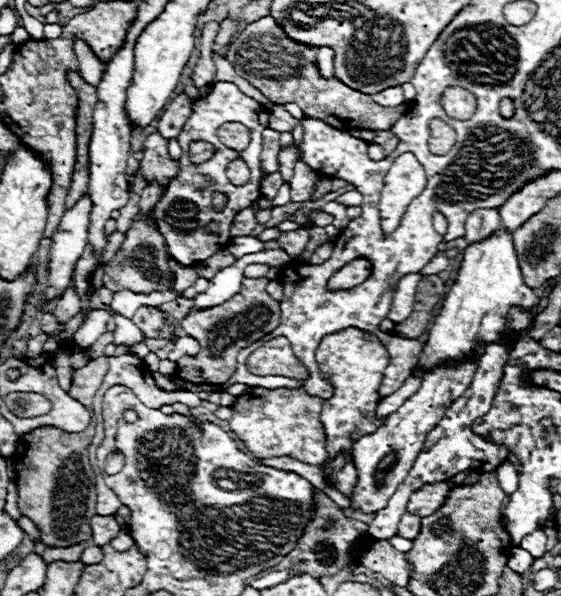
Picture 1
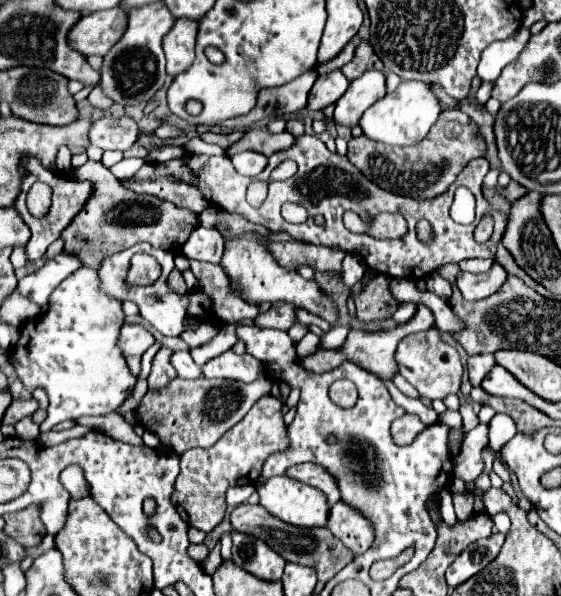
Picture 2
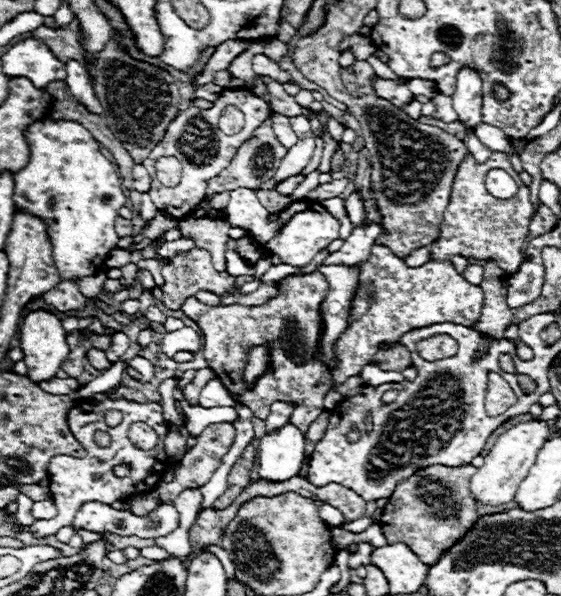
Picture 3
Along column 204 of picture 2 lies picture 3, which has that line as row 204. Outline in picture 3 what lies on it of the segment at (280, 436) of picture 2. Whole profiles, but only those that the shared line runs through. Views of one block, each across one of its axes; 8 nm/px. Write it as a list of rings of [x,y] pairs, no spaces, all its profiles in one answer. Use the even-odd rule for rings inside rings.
[[[492,152],[490,160],[484,164],[476,164],[472,156],[464,158],[464,164],[460,164],[454,182],[452,182],[452,192],[450,192],[450,204],[444,210],[444,220],[440,224],[440,234],[438,240],[434,240],[428,246],[418,248],[416,252],[410,252],[410,256],[404,258],[404,262],[410,268],[422,266],[428,260],[450,260],[452,256],[464,256],[464,258],[476,258],[476,260],[494,260],[502,270],[506,270],[508,274],[514,274],[522,260],[522,244],[528,236],[528,226],[530,226],[530,218],[534,214],[534,206],[530,202],[530,190],[528,186],[522,184],[520,176],[512,170],[510,160],[504,152]],[[492,168],[502,168],[508,174],[512,174],[512,178],[518,184],[518,194],[510,200],[500,200],[494,198],[484,182],[486,182],[486,174]]]

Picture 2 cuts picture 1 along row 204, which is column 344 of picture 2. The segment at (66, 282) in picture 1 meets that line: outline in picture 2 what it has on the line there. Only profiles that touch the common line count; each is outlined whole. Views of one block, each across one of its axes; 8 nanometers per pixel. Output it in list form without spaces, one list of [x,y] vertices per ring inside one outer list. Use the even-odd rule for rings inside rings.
[[[334,70],[326,76],[318,76],[310,96],[308,96],[308,110],[324,110],[326,106],[334,104],[348,88],[348,78],[342,74],[342,70]]]

